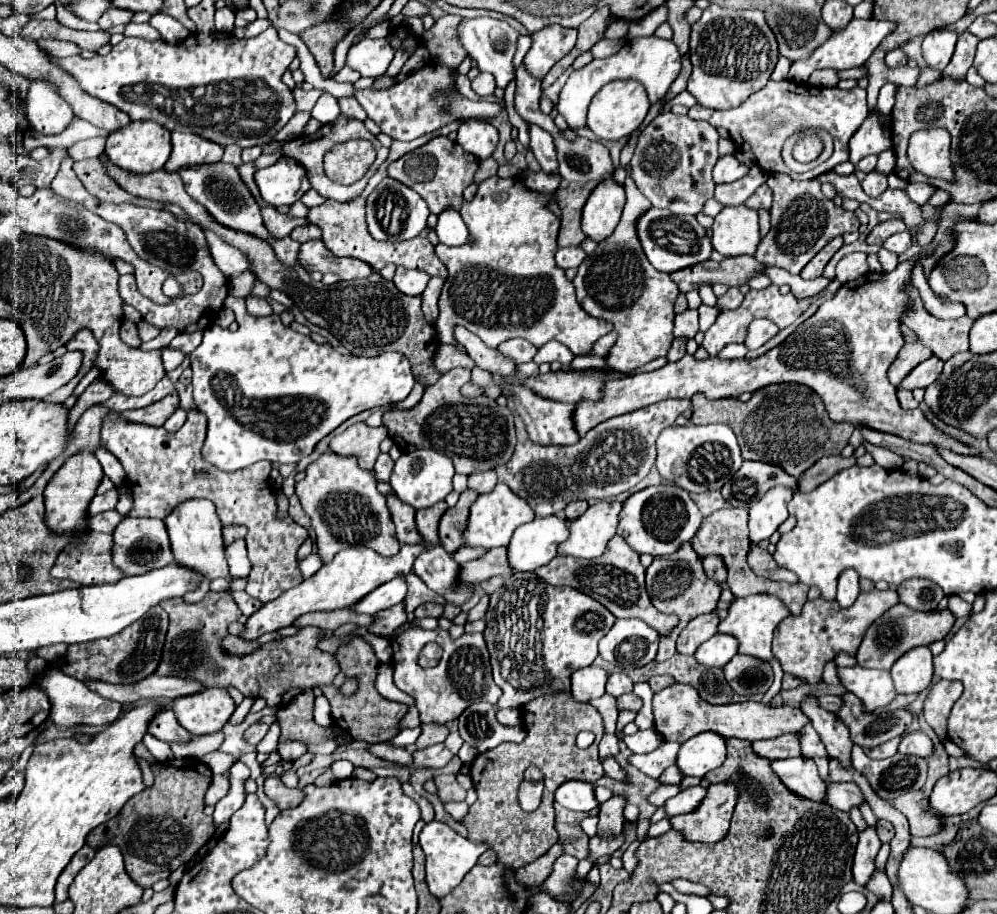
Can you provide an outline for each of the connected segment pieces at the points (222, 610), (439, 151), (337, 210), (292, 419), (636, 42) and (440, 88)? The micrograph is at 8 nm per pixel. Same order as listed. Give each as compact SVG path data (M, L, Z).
M209 591L197 603L185 603L181 597L161 601L161 607L169 613L169 631L163 647L163 657L157 667L157 675L187 677L201 681L207 687L235 687L245 697L263 697L269 707L283 707L295 695L315 685L325 685L339 673L337 661L331 653L319 651L315 645L319 641L317 627L303 627L295 637L285 637L279 643L267 643L259 651L247 657L233 657L221 651L221 639L227 635L229 623L241 617L237 603L229 591Z
M435 137L427 145L403 155L399 161L391 163L389 167L389 177L401 181L403 185L411 187L417 191L425 203L429 205L431 213L439 215L445 209L461 209L463 203L463 191L467 185L473 183L473 175L479 167L479 159L473 157L471 153L465 153L461 145L447 137Z
M357 197L355 201L349 201L349 203L339 203L339 201L329 199L323 205L309 209L307 219L321 227L323 243L335 257L355 257L355 259L371 265L371 269L375 269L375 271L381 271L387 263L395 263L395 265L401 265L407 269L421 269L429 275L437 275L443 279L447 277L447 267L439 261L435 247L429 243L429 239L415 237L411 241L401 241L401 243L375 241L367 231L365 199L363 197Z
M227 297L239 329L233 333L219 325L203 331L203 343L189 355L193 369L193 397L199 411L209 419L203 459L223 471L239 471L261 459L271 463L299 463L311 455L315 445L335 431L349 417L403 401L413 389L411 363L405 355L389 351L377 357L341 355L331 345L317 345L311 337L285 327L279 315L253 317L245 309L245 299Z
M655 35L651 37L637 37L637 39L629 39L627 45L617 51L615 55L607 57L607 59L593 59L587 67L573 71L569 81L565 83L561 95L559 95L559 103L557 103L557 111L565 117L567 125L571 129L577 127L585 127L585 119L587 119L587 107L593 99L593 95L607 85L613 79L635 79L639 83L643 83L643 87L647 89L649 101L657 103L665 97L665 93L669 91L671 83L677 79L681 69L681 59L679 59L679 51L675 47L673 41L667 39L659 39Z
M427 63L415 73L411 73L405 81L393 85L383 91L357 91L355 99L367 111L367 117L373 119L385 135L399 141L413 141L427 133L433 133L449 123L477 119L477 117L493 117L501 111L501 105L489 101L469 101L455 89L455 77L451 67L439 63Z

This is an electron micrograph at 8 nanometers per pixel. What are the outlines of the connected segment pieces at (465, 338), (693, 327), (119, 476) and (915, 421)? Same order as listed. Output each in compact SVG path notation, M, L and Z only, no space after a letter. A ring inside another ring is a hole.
M455 327L455 337L465 347L467 355L477 363L477 367L487 369L491 373L501 373L503 377L509 377L515 371L513 359L505 357L497 349L483 345L483 341L477 339L473 333L469 333L465 327Z
M687 309L683 311L681 315L675 317L675 329L673 329L673 335L675 337L683 337L683 339L693 339L699 331L699 325L697 325L697 311L693 309Z
M100 444L97 449L95 449L95 457L99 459L99 463L103 465L103 471L105 475L115 483L115 485L123 485L125 483L125 471L121 467L121 463L117 459L111 457L111 453L104 449Z
M933 249L903 261L891 273L869 271L853 281L853 287L841 285L839 291L827 299L813 317L801 323L781 345L777 345L777 349L771 349L757 359L707 357L699 361L693 355L685 355L677 363L667 363L657 371L609 381L601 401L577 403L573 415L577 433L583 437L589 429L611 417L625 415L665 399L691 399L695 393L705 393L709 399L725 399L739 397L741 393L753 393L771 383L801 383L819 393L829 417L835 423L847 421L853 425L869 425L869 429L905 437L915 443L933 443L961 455L981 455L977 449L937 429L923 415L923 411L901 409L895 395L897 389L887 379L887 369L905 345L901 333L901 313L911 307L905 287L911 283L913 265L921 263L921 259L931 253Z

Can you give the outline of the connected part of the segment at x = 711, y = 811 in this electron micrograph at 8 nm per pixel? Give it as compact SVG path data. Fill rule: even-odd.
M715 783L693 813L675 815L669 823L691 843L717 843L729 831L737 797L739 791L733 783Z

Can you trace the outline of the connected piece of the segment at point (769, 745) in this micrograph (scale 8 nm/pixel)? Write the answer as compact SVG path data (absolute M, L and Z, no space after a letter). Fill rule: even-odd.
M787 733L787 735L775 737L775 739L767 739L767 741L753 741L751 745L753 745L753 751L759 757L765 757L769 761L789 759L789 757L799 757L801 755L797 733Z

